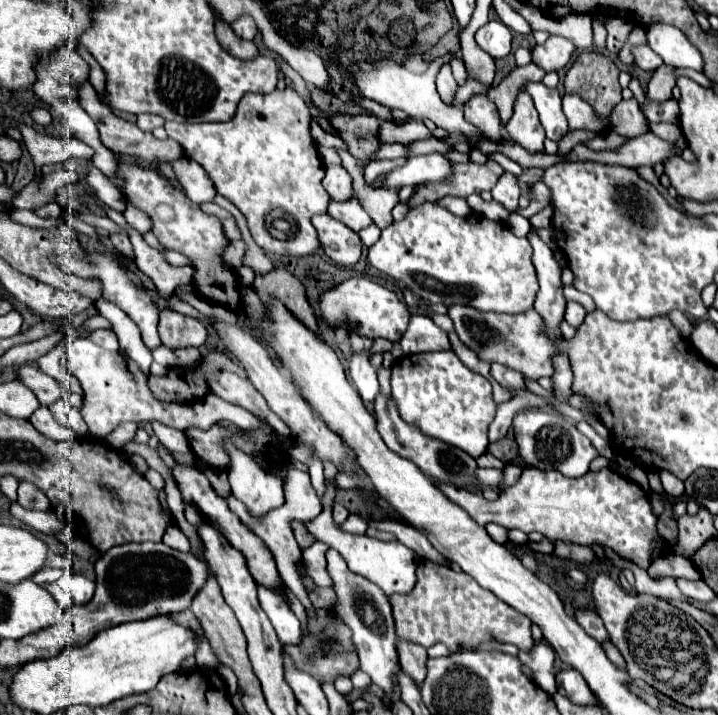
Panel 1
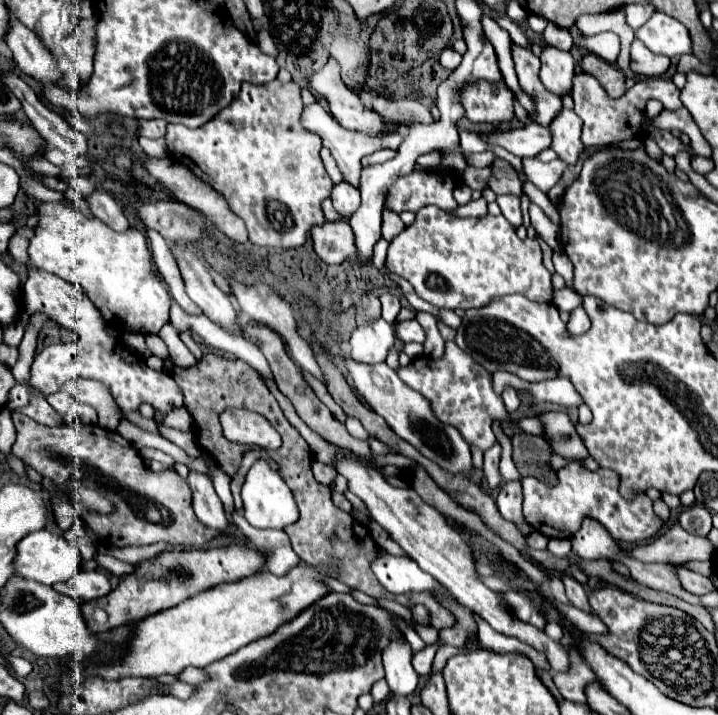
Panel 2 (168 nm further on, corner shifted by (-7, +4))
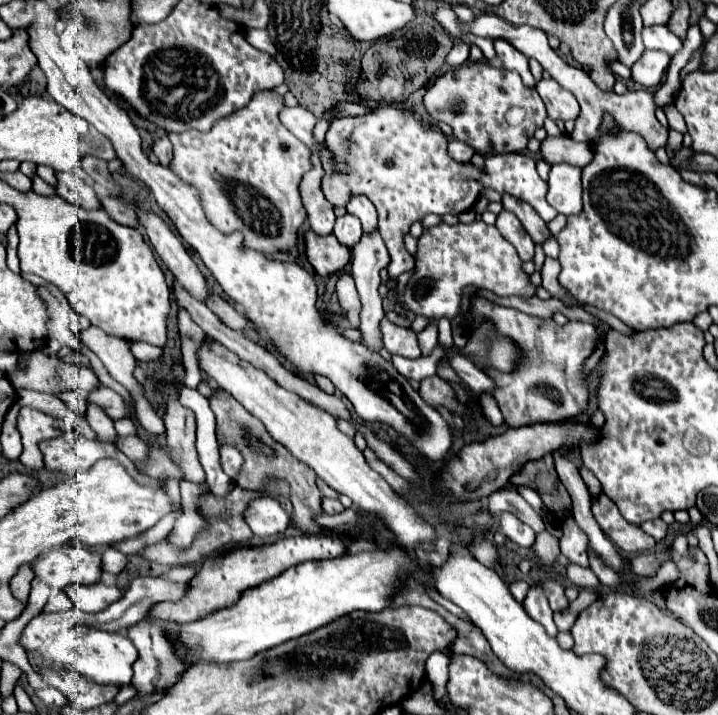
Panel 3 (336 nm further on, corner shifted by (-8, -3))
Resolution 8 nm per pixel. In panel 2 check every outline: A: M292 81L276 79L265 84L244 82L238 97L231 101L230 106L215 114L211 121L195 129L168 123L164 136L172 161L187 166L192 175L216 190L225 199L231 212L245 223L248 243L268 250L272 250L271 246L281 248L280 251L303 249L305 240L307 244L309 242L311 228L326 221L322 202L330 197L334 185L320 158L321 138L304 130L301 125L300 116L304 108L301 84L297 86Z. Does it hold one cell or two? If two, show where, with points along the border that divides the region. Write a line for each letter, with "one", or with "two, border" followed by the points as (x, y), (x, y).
A: one

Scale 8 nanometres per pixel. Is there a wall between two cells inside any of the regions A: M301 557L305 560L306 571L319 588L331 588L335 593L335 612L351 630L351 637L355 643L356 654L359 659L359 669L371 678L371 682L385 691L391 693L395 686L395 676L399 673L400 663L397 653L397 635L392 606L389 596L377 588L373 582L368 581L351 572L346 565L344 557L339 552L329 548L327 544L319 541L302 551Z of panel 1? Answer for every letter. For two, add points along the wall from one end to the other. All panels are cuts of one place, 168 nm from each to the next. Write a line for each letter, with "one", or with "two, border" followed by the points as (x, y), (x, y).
A: two, border (329, 548), (325, 552), (324, 558), (325, 569), (330, 578), (331, 587)

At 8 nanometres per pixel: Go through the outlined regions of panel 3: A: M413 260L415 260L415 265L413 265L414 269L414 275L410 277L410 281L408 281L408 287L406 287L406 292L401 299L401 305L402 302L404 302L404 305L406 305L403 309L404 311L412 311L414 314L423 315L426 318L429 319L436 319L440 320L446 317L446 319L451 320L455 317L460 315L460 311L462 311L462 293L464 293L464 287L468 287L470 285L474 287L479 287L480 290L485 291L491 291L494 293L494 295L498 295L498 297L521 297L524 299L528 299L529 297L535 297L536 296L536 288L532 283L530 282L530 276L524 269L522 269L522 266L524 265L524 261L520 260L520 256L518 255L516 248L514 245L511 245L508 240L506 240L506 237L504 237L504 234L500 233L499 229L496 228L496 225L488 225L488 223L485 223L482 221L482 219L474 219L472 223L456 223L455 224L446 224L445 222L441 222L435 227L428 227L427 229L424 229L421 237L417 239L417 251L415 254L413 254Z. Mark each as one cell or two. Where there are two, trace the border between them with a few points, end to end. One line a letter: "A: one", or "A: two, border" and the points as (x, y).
A: one

